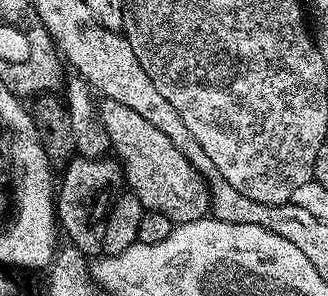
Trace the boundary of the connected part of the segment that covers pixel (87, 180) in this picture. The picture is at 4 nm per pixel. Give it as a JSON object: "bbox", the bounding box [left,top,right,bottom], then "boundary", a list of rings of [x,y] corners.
{"bbox":[54,156,124,256],"boundary":[[[76,156],[62,167],[63,179],[54,195],[57,226],[67,233],[66,241],[76,246],[84,256],[103,254],[105,220],[115,197],[124,189],[123,168],[114,157],[83,158]]]}

